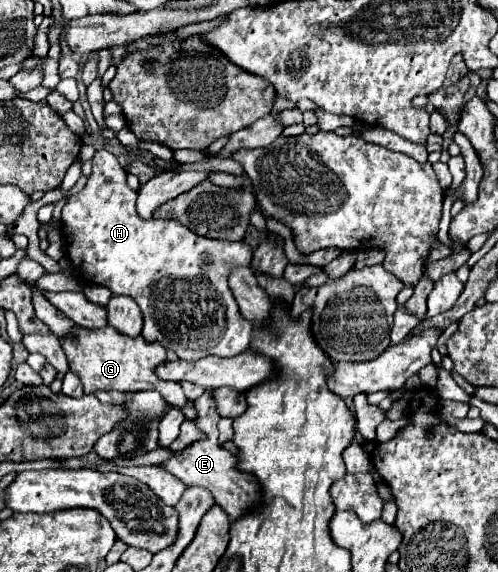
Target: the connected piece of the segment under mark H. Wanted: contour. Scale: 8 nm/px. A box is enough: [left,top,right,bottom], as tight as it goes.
[62,150,252,360]

